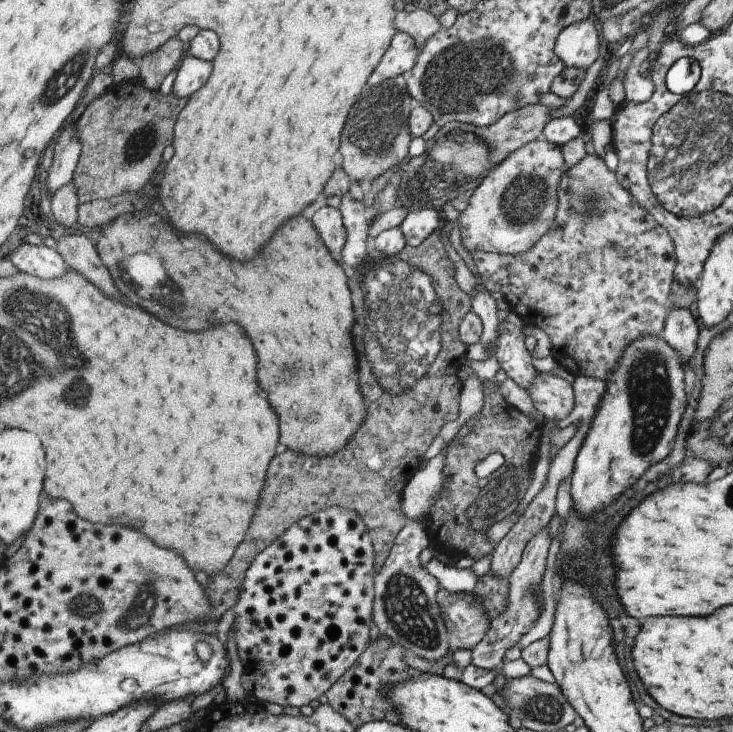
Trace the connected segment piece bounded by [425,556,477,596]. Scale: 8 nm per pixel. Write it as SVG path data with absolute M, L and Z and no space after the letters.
M431 558L425 566L425 570L431 576L437 576L439 582L443 584L445 590L453 592L453 594L473 594L475 586L477 586L477 576L467 568L459 570L457 566L445 566L441 558Z

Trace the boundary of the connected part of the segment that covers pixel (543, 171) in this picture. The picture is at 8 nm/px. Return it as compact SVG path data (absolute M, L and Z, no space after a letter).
M539 138L513 152L501 166L493 168L465 212L459 214L461 240L467 252L525 254L549 230L557 212L557 184L565 172L559 148Z

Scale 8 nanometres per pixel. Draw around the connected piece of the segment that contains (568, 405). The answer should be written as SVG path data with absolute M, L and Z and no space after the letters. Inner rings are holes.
M537 374L529 392L543 420L559 422L573 410L575 394L571 392L571 384L553 374Z

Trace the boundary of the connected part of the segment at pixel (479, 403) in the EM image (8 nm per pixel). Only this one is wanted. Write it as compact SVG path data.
M469 376L463 380L461 384L461 402L459 402L459 418L453 420L453 424L443 424L439 436L433 440L433 444L429 446L429 450L423 456L423 462L431 462L431 458L435 458L447 444L453 442L453 438L457 436L457 432L461 430L461 426L465 422L469 422L471 418L477 418L479 412L483 410L483 382L475 376Z

